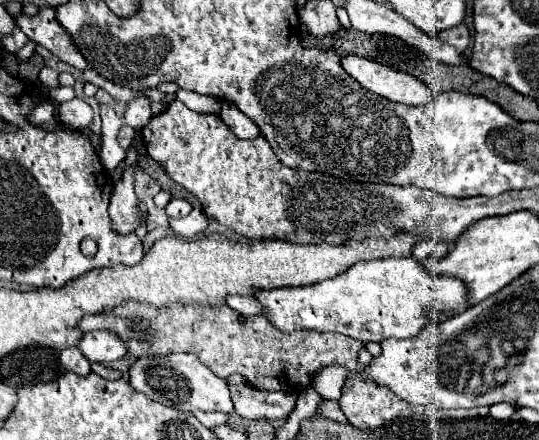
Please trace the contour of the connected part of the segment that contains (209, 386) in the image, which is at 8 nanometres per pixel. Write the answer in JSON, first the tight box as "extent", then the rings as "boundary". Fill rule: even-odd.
{"extent":[130,354,232,412],"boundary":[[[168,354],[158,356],[158,362],[154,356],[136,360],[130,366],[130,386],[136,392],[146,394],[150,400],[162,402],[164,406],[178,408],[184,412],[192,410],[204,410],[204,412],[232,412],[232,400],[228,382],[218,378],[210,368],[206,368],[198,356],[194,354]]]}

